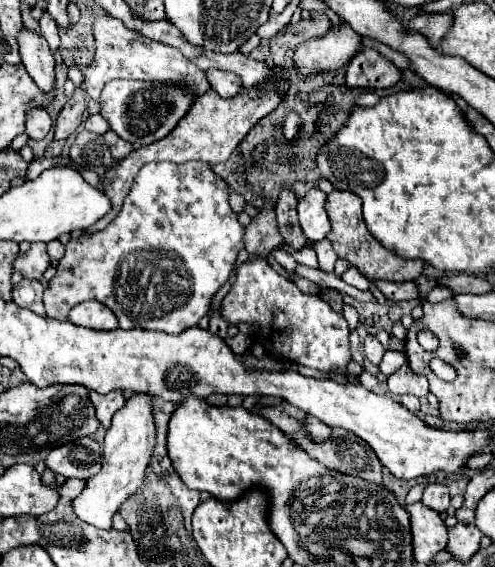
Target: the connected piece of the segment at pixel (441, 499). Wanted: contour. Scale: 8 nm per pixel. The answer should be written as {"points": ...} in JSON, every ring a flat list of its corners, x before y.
{"points":[[438,483,426,485,422,503,428,505,430,509,438,511,438,513,446,513,446,509,450,507,450,493,448,493,448,487,446,487,446,485,438,485]]}

